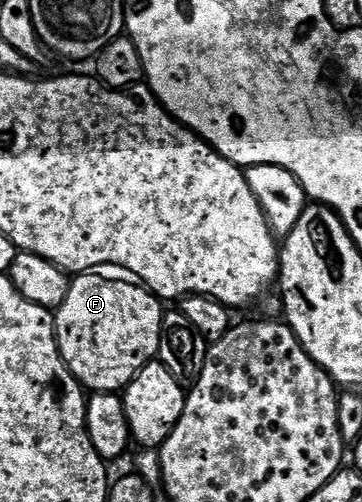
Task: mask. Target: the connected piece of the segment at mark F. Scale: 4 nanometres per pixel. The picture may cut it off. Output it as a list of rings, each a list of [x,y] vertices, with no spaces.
[[[91,271],[79,273],[71,280],[68,295],[56,310],[54,334],[64,363],[83,387],[94,393],[118,393],[125,390],[130,380],[149,361],[158,357],[164,305],[149,289],[133,280],[113,281],[110,277],[101,277],[102,275],[101,272]]]

